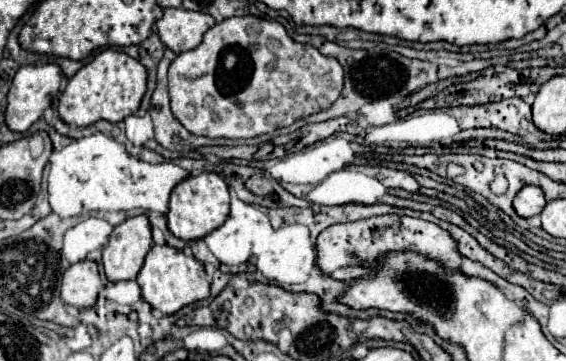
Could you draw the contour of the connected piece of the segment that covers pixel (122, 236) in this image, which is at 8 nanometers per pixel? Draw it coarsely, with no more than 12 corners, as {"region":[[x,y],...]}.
{"region":[[147,216],[115,226],[103,248],[107,280],[133,280],[151,246]]}

